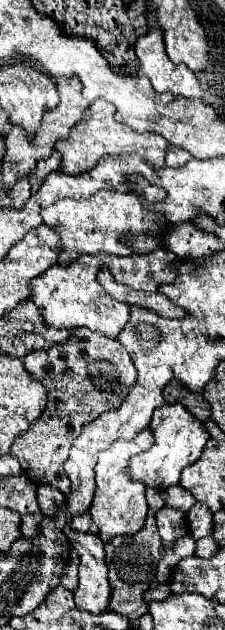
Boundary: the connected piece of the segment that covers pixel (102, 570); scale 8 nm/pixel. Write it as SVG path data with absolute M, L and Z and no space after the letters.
M70 523L62 531L80 559L78 567L80 585L78 591L74 591L76 607L88 613L106 611L106 603L110 601L110 583L108 583L108 567L104 563L102 539L98 535L74 531Z

